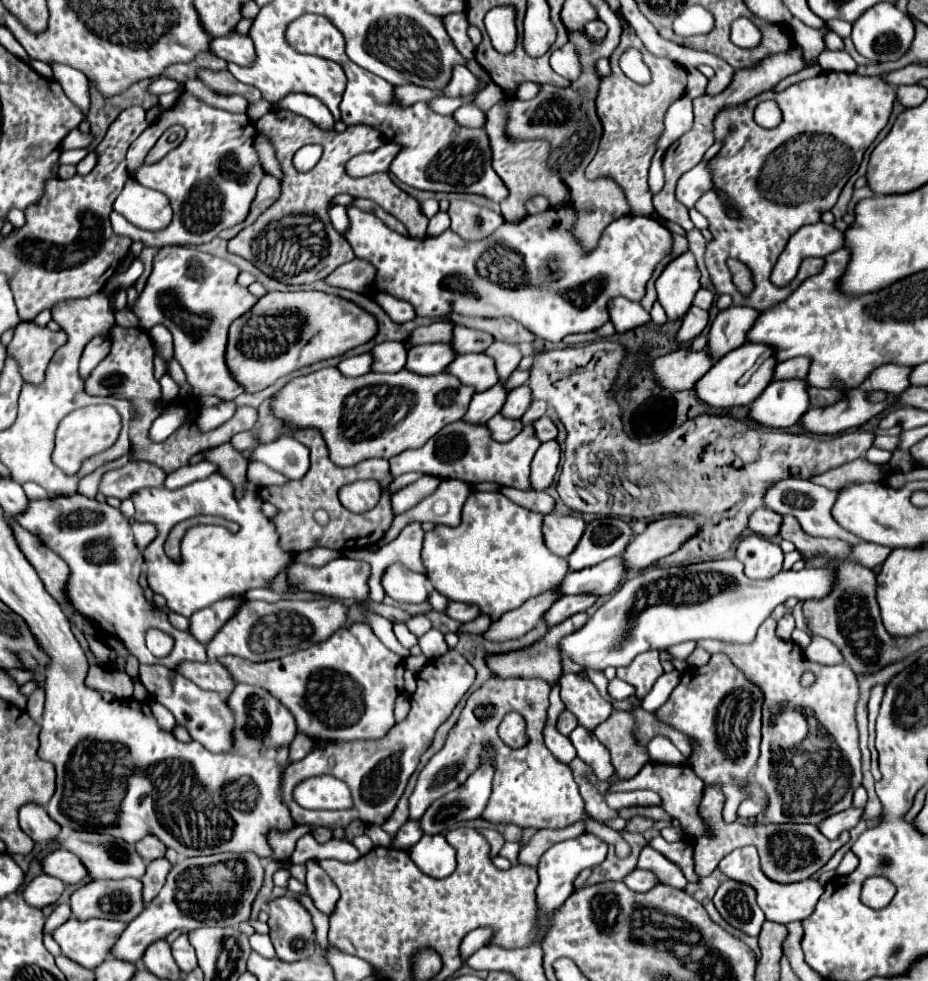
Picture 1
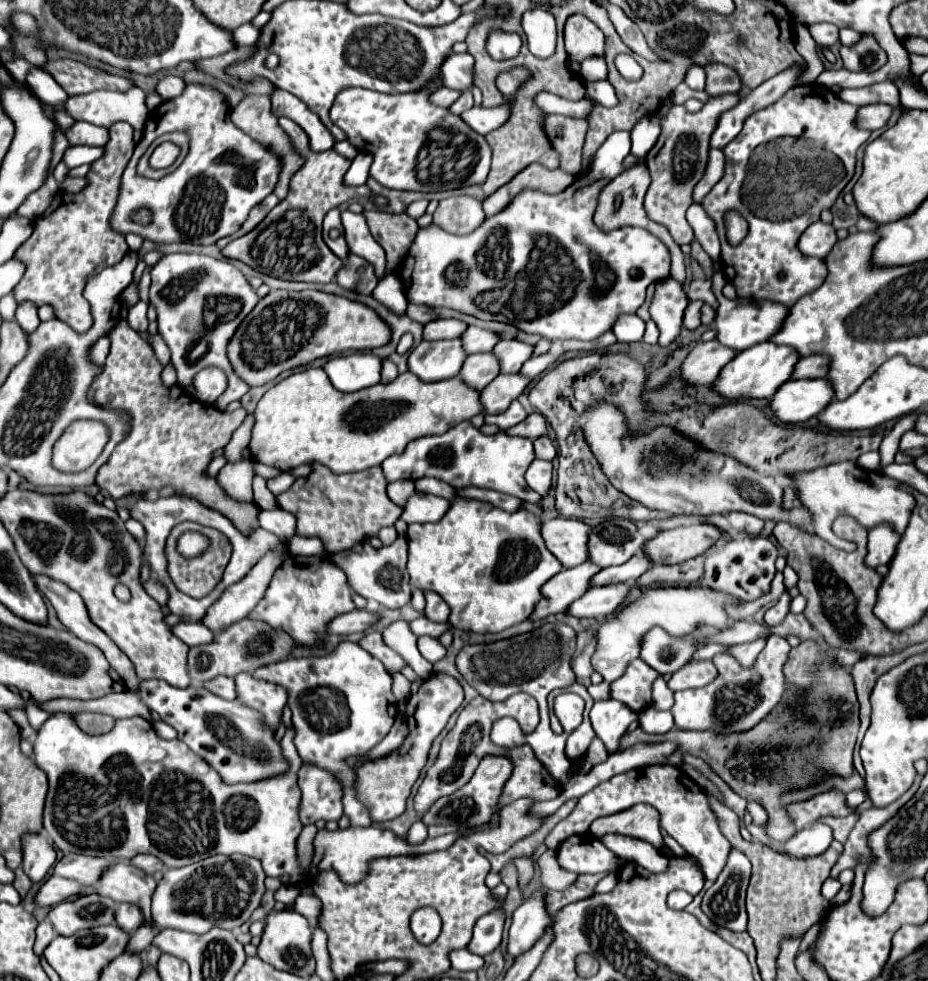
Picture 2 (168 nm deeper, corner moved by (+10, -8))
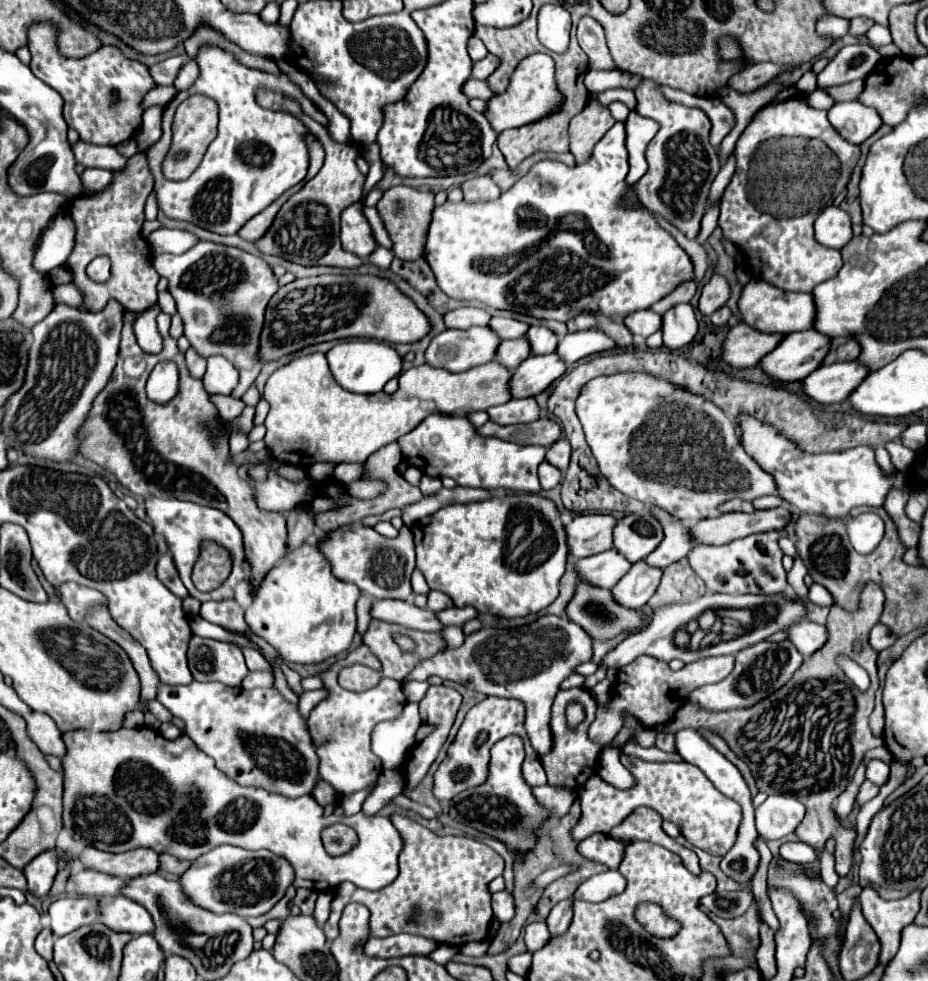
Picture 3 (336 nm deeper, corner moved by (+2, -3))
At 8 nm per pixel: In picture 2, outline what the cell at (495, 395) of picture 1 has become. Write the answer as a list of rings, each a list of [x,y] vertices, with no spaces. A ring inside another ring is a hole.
[[[516,373],[516,375],[498,375],[480,393],[480,403],[484,407],[484,413],[486,415],[502,413],[514,399],[518,399],[524,393],[528,383],[530,383],[530,379],[526,379],[520,373]]]

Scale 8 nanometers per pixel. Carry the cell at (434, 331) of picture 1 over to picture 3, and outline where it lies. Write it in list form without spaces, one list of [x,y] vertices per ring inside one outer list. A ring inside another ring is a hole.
[[[458,308],[458,310],[452,310],[444,316],[444,322],[446,322],[446,328],[460,328],[460,330],[466,330],[468,326],[486,326],[490,322],[490,314],[482,308]]]

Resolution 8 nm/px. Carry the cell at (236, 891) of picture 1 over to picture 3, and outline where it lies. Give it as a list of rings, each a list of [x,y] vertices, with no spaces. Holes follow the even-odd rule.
[[[218,846],[194,860],[190,870],[180,878],[180,884],[184,886],[184,892],[192,896],[192,902],[206,910],[214,910],[216,914],[234,912],[250,918],[272,910],[286,894],[288,886],[294,884],[294,868],[286,858],[268,850],[250,852],[236,846]]]

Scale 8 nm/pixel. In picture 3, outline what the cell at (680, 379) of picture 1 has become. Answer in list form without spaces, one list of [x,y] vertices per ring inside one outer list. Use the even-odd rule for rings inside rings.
[[[740,322],[734,328],[730,328],[728,338],[724,342],[722,358],[732,368],[752,368],[766,354],[770,354],[780,344],[782,338],[784,334],[760,332],[748,326],[746,322]]]

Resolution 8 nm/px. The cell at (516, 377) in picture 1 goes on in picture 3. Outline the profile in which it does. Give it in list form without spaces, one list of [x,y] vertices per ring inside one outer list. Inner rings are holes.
[[[590,328],[590,330],[566,334],[560,340],[556,354],[560,354],[560,358],[564,358],[566,364],[574,364],[590,354],[598,354],[598,352],[606,352],[606,350],[614,350],[614,348],[618,348],[618,346],[610,336],[606,336],[604,332],[600,332],[596,328]]]

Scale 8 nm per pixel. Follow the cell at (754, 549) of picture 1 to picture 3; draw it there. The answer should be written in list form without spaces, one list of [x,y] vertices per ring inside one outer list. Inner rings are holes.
[[[752,534],[722,546],[696,544],[688,554],[690,568],[714,592],[724,594],[776,594],[786,590],[786,572],[782,568],[782,550],[774,538],[776,534]]]

